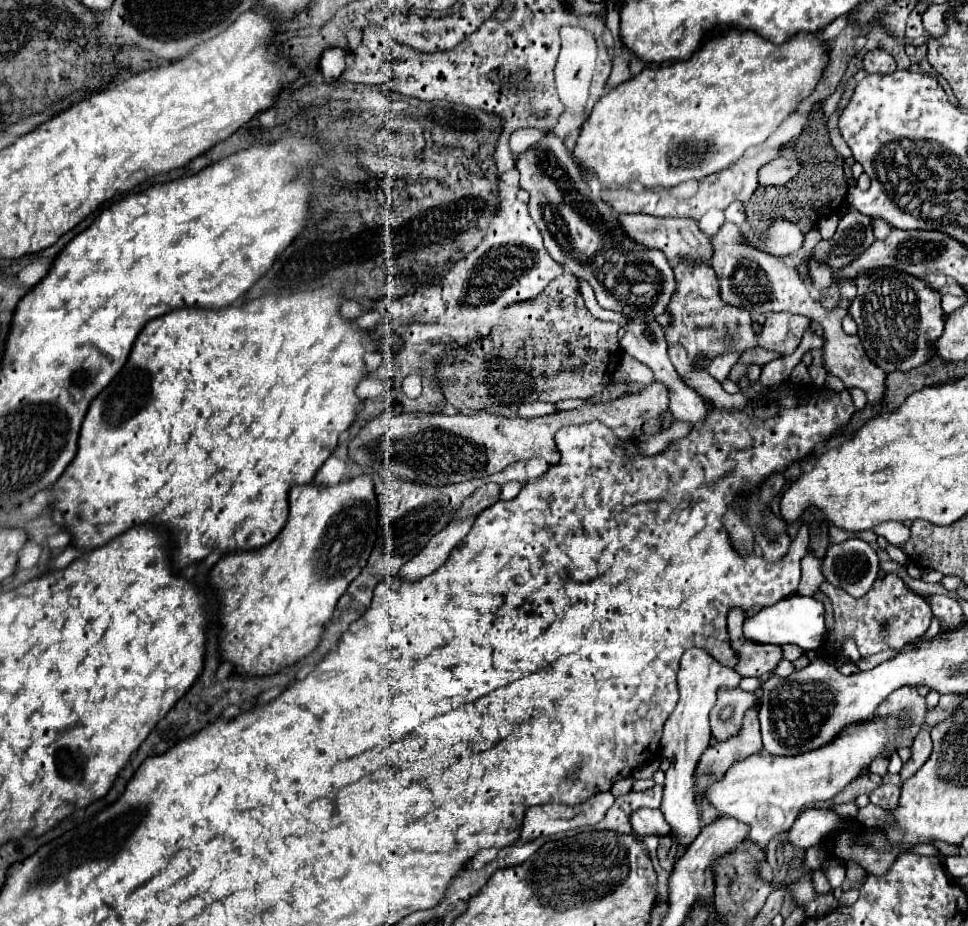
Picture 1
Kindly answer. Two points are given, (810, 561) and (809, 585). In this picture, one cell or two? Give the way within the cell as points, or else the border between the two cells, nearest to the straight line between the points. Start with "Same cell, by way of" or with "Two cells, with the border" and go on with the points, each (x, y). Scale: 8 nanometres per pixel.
Same cell, by way of (812, 573)

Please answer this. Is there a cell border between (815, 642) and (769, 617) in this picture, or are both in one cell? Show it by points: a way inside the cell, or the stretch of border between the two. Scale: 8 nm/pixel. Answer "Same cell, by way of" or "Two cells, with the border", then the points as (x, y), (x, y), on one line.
Same cell, by way of (812, 642)

